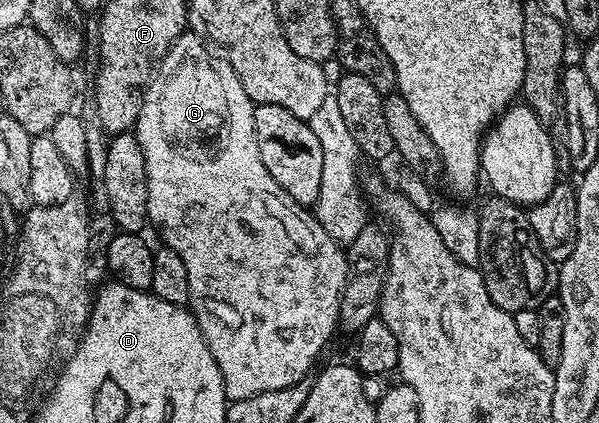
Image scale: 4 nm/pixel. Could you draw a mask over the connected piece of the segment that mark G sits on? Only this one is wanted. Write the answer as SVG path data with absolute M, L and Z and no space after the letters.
M186 30L165 51L165 57L158 63L152 80L145 86L143 106L139 110L135 135L143 150L147 166L148 223L157 227L157 232L161 235L160 243L175 250L175 254L183 258L183 266L187 266L187 283L191 286L187 307L197 319L203 338L219 366L219 374L223 374L226 397L234 401L255 398L255 394L267 394L271 390L295 386L314 371L313 363L316 362L317 355L324 350L325 343L333 336L333 331L338 331L341 291L351 271L351 264L347 259L346 249L335 243L331 234L323 230L323 226L319 226L316 215L306 205L295 202L295 198L288 196L283 186L279 186L279 182L275 182L275 178L267 174L267 166L263 166L263 158L259 158L253 99L249 97L247 90L243 90L243 82L235 74L228 59L213 60L208 46L201 39L198 33Z

